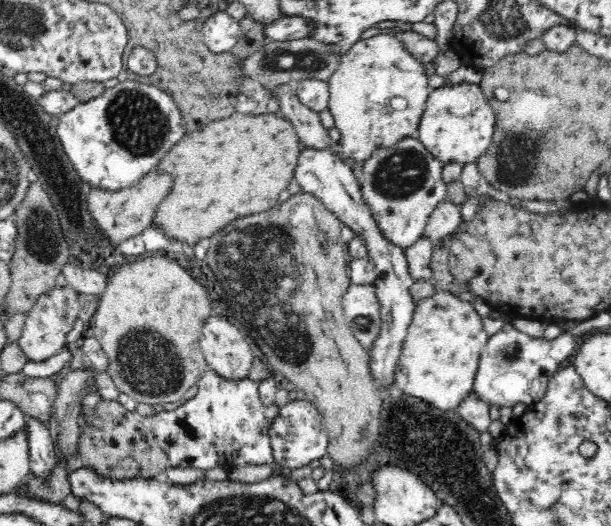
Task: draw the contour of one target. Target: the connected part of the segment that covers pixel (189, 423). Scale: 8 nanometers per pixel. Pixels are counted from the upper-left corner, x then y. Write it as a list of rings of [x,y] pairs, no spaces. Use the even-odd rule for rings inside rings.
[[[209,369],[199,380],[198,393],[194,398],[185,401],[179,408],[155,413],[149,417],[148,423],[157,442],[167,453],[171,466],[177,468],[193,466],[205,471],[215,466],[229,470],[247,463],[269,463],[272,466],[275,460],[268,435],[269,424],[265,421],[265,408],[259,394],[259,382],[247,375],[242,379],[225,379]]]

